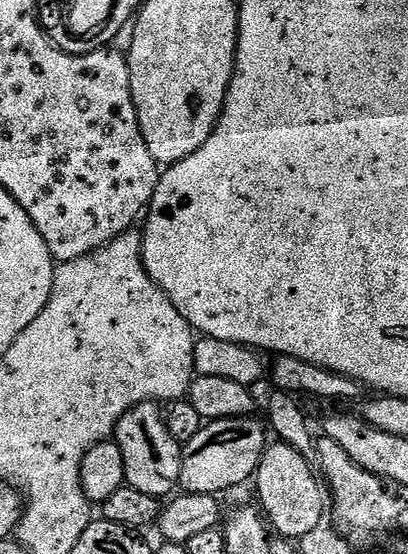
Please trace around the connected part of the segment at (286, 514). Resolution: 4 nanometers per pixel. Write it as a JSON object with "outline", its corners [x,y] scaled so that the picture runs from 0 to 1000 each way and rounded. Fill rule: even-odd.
{"outline":[[[679,796],[672,801],[672,807],[669,801],[652,805],[640,836],[630,841],[625,874],[630,894],[640,899],[637,913],[676,964],[681,958],[689,966],[735,969],[760,962],[801,930],[801,894],[770,845],[740,821],[703,800]]]}

